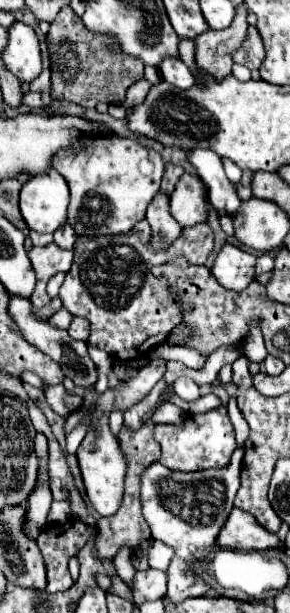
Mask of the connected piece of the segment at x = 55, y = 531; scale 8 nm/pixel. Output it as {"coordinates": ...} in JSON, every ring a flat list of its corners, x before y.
{"coordinates":[[69,519,63,525,49,525,37,537,37,547,45,559,47,569,47,593,67,591,73,585,67,563,73,555,81,551,81,547,91,539,95,527]]}

